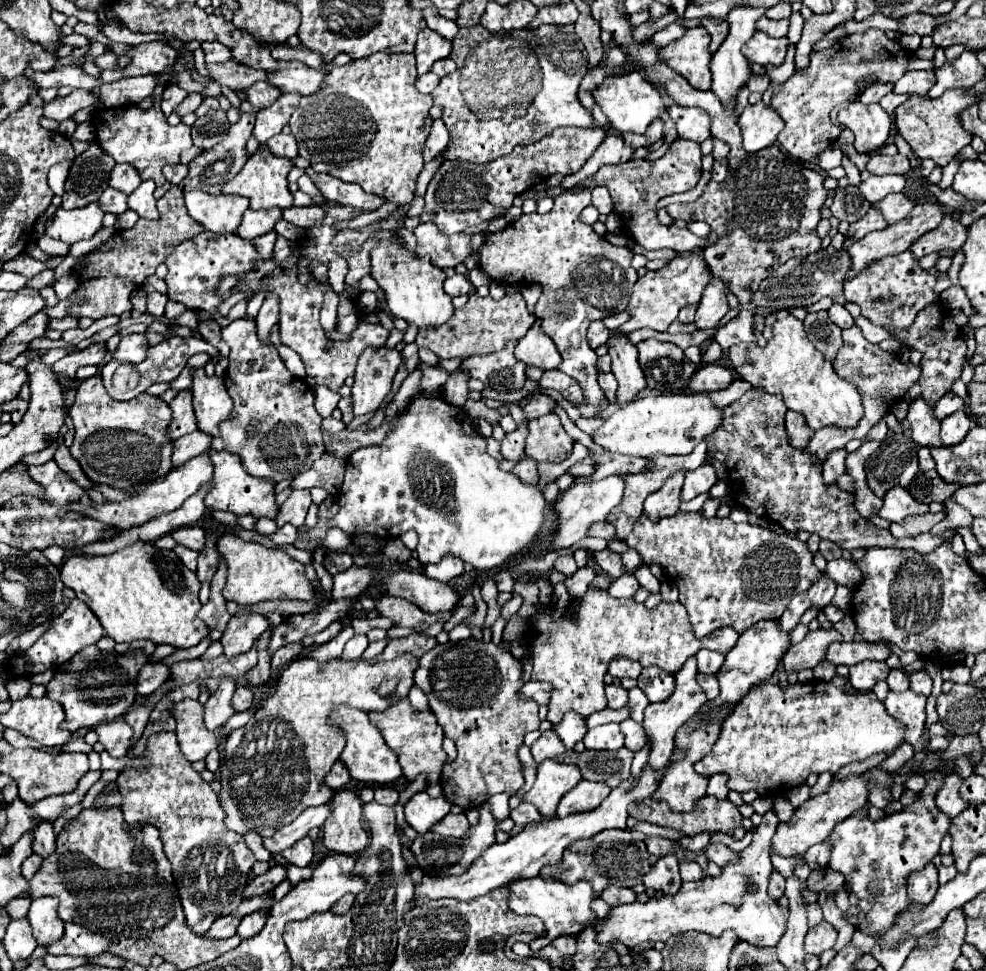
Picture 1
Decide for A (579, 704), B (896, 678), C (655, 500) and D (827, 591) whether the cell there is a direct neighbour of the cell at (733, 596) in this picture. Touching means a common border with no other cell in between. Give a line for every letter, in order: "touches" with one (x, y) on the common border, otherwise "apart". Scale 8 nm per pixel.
A: touches (711, 632)
B: apart
C: touches (659, 518)
D: touches (814, 581)

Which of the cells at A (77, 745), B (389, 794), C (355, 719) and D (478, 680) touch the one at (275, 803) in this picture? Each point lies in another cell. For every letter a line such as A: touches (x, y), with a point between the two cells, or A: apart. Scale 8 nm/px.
A: apart
B: apart
C: touches (342, 727)
D: touches (413, 670)

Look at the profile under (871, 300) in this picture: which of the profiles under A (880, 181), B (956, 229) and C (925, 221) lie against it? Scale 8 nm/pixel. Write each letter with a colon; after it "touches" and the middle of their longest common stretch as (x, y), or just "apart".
A: apart
B: touches (914, 254)
C: touches (874, 261)

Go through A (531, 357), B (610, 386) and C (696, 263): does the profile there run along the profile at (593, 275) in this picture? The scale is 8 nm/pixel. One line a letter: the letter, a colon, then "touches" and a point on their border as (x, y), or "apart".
A: touches (551, 339)
B: touches (600, 386)
C: touches (631, 294)

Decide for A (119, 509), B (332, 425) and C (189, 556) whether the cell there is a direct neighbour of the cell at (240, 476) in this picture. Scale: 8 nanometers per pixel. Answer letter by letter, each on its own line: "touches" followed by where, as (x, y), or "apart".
A: touches (212, 467)
B: apart
C: apart

